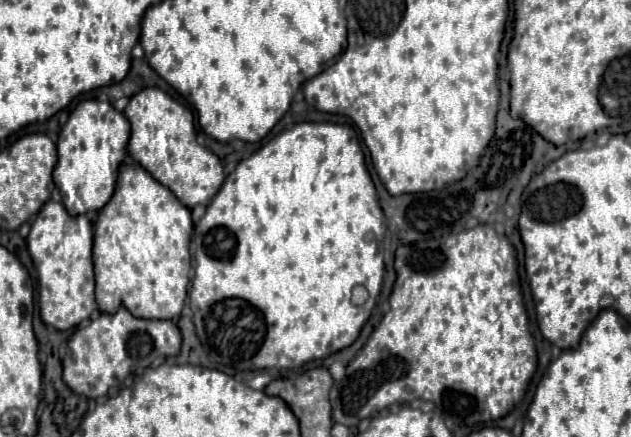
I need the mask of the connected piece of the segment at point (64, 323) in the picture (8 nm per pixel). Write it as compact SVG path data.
M47 201L31 223L27 247L39 273L39 311L43 323L67 331L89 319L97 309L97 301L93 275L93 227L87 215L71 217L63 203Z

